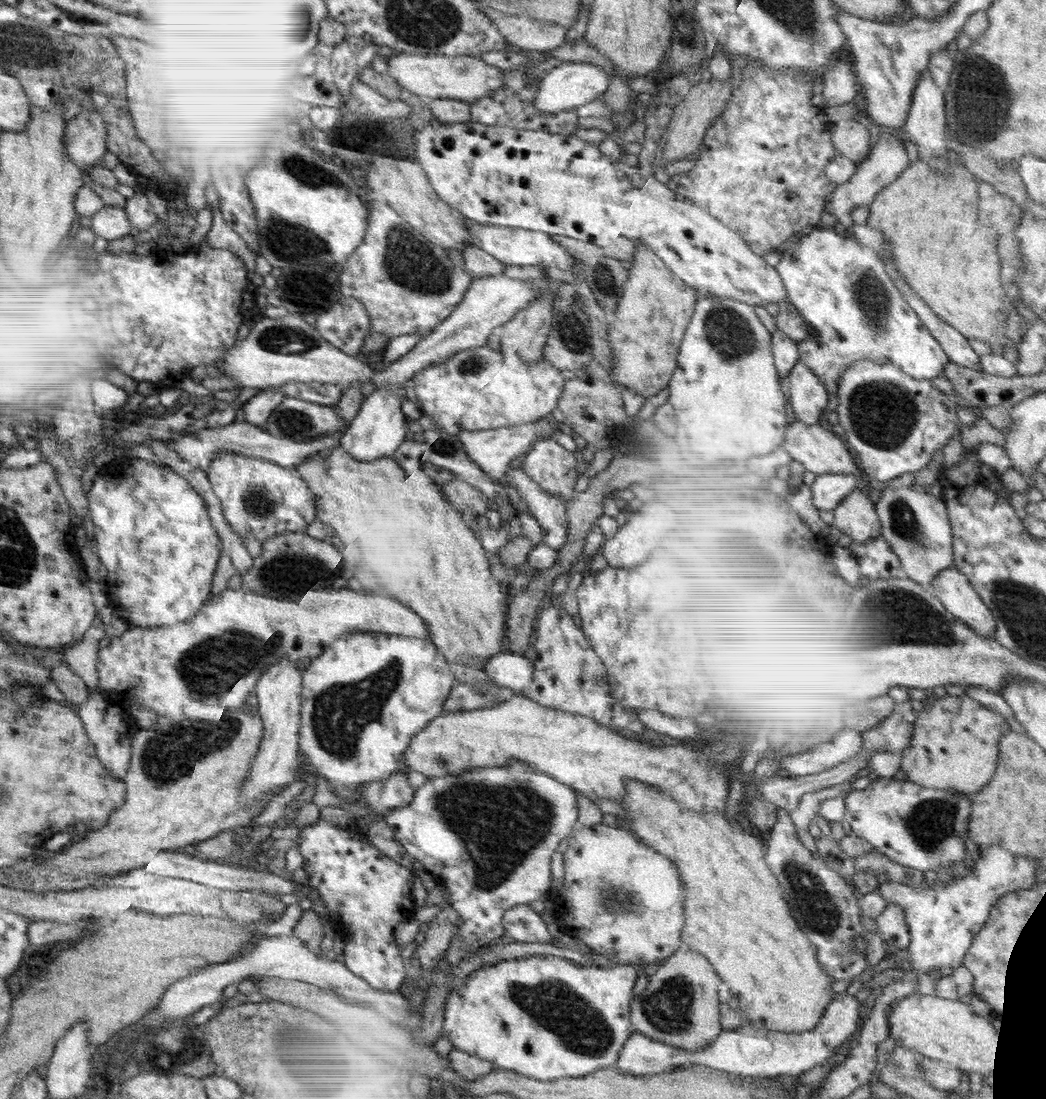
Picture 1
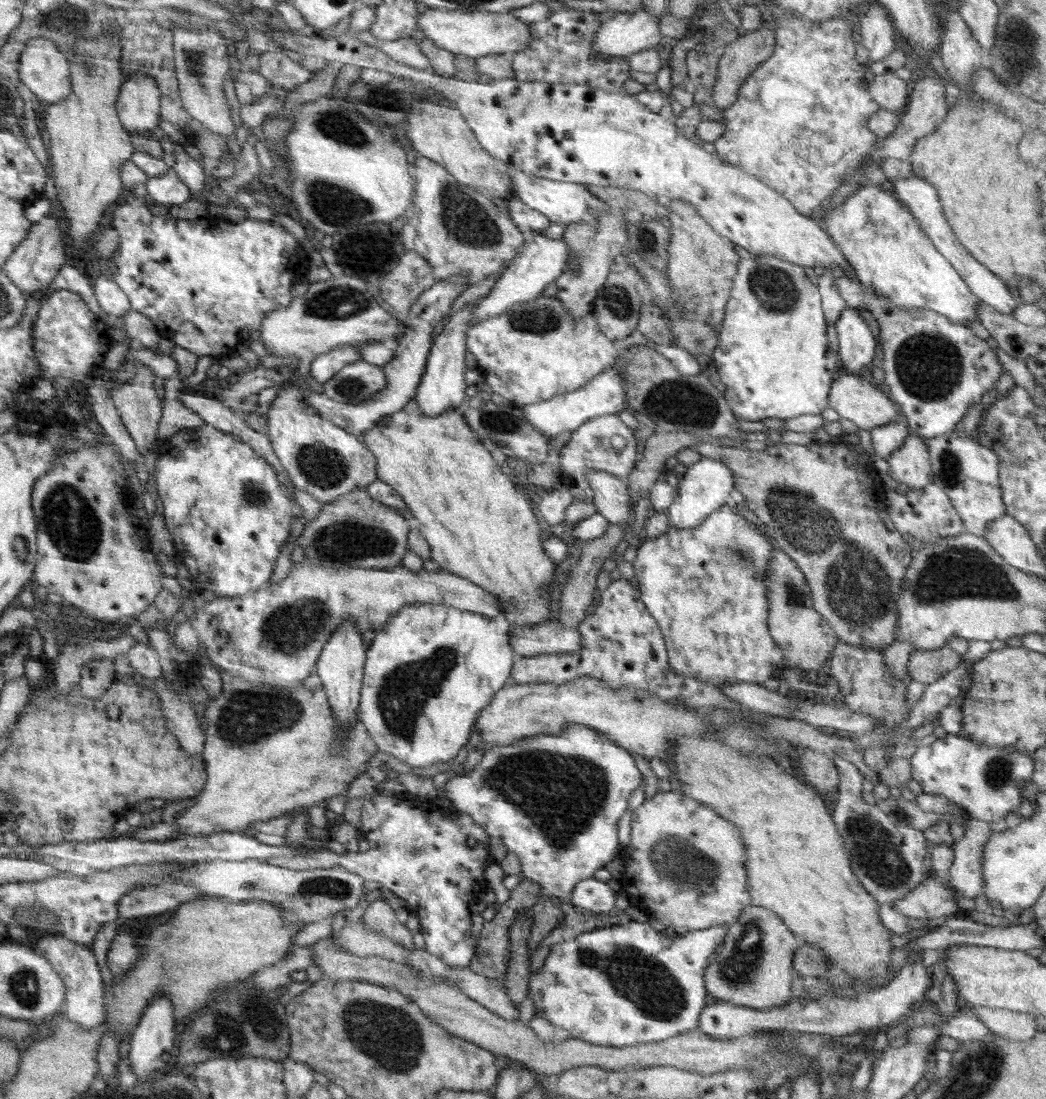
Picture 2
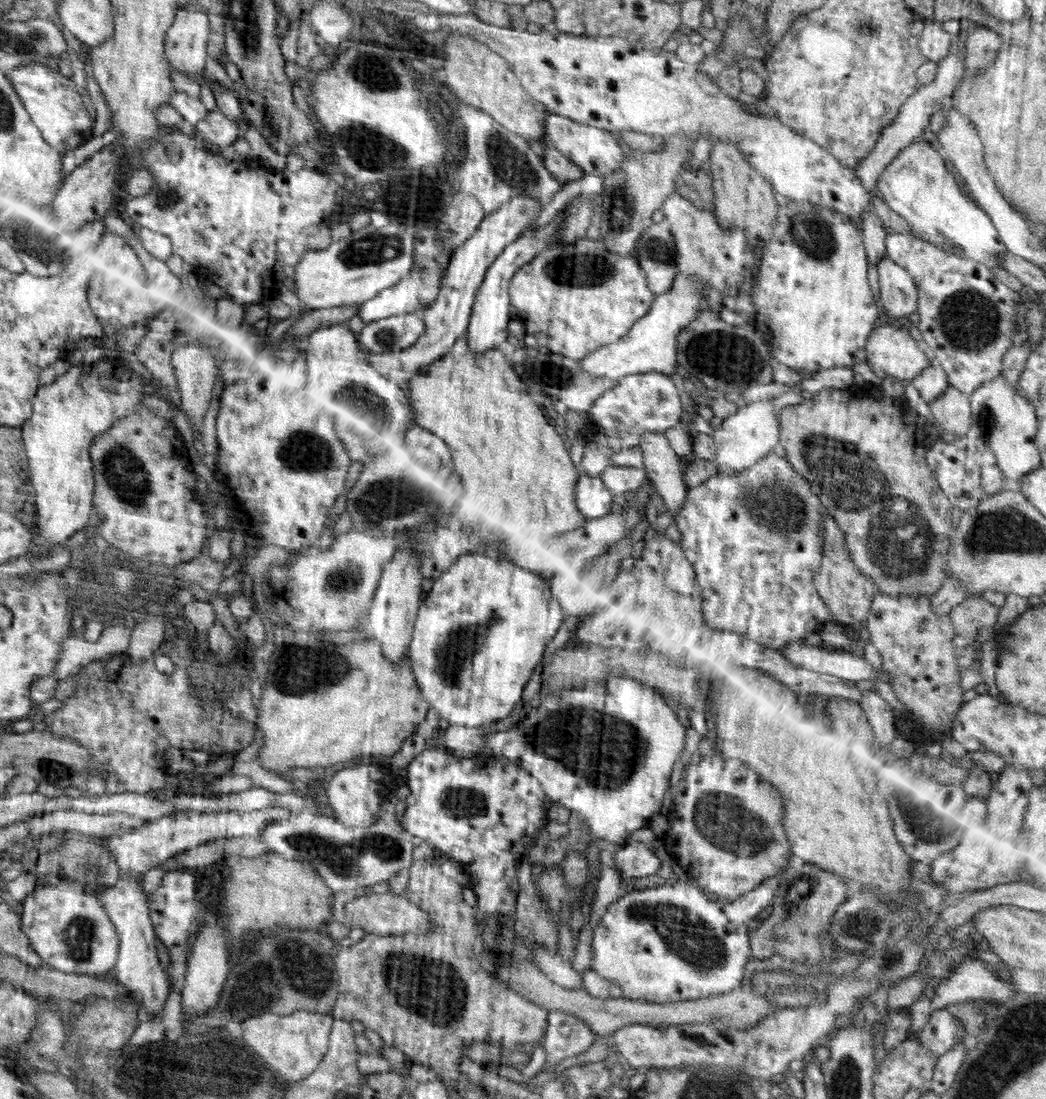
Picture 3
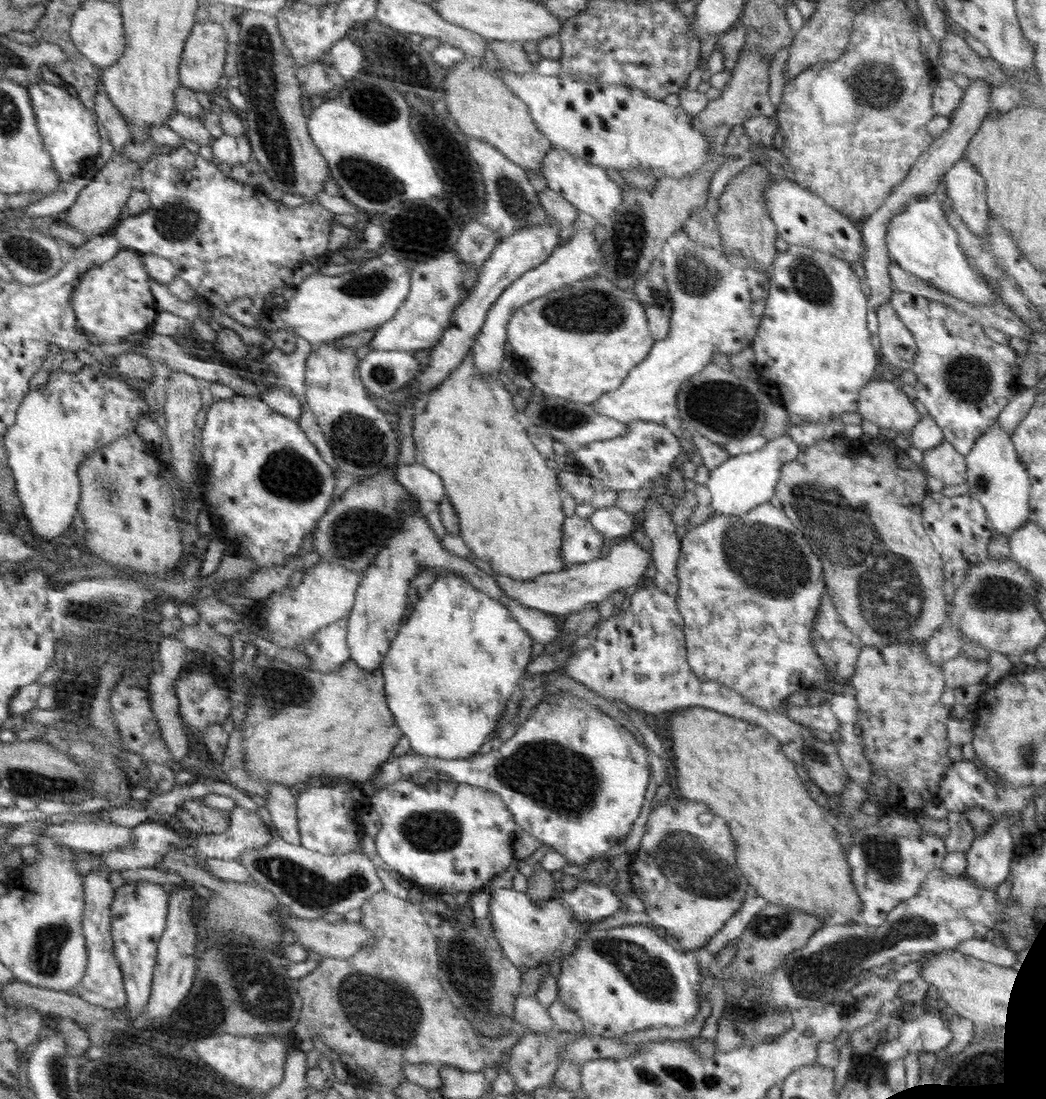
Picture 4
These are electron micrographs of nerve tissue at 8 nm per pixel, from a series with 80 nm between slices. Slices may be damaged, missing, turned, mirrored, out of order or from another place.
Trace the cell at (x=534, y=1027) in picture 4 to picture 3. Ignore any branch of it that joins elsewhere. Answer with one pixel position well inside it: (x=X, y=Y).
(x=562, y=973)

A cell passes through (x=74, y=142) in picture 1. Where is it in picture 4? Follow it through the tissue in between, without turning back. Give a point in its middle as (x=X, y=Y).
(x=203, y=60)

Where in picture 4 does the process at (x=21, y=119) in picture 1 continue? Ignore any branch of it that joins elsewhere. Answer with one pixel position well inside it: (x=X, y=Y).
(x=97, y=31)

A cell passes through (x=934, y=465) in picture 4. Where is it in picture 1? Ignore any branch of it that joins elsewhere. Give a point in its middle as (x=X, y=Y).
(x=857, y=516)

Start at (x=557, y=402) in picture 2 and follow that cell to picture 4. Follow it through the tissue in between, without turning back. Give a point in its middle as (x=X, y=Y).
(x=719, y=298)

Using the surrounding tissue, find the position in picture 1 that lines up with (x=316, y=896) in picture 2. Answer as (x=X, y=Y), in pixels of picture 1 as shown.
(x=245, y=915)

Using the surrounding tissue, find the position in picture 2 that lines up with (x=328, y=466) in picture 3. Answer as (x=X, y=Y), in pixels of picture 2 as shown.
(x=274, y=511)

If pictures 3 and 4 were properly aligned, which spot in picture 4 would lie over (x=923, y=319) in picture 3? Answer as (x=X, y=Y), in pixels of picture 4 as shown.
(x=923, y=377)

